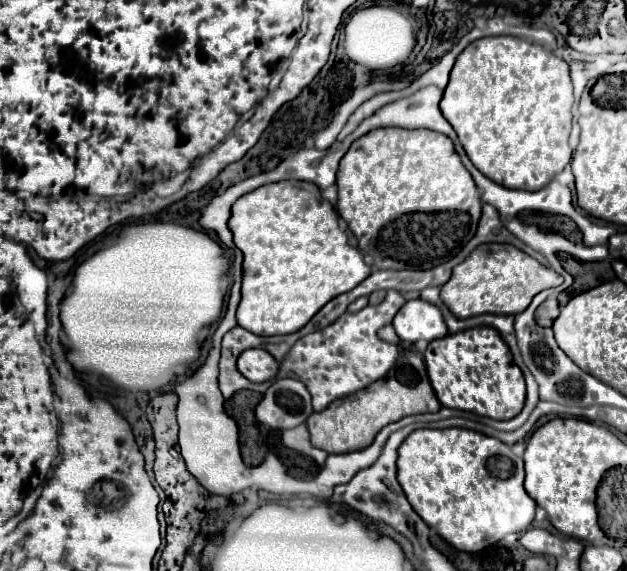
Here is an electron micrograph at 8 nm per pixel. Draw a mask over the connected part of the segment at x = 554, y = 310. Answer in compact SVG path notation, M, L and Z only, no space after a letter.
M553 296L535 310L535 320L541 326L553 326L553 322L557 320L557 316L559 316L559 302Z

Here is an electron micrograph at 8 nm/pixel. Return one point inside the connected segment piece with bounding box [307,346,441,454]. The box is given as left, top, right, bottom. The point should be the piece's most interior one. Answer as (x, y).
(350, 423)

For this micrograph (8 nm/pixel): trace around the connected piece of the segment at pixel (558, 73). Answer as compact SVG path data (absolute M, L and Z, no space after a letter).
M491 36L471 42L455 60L449 84L443 92L441 112L451 120L459 142L469 160L485 176L497 184L519 190L539 190L547 186L571 160L569 132L571 132L573 84L569 78L569 64L545 48L513 36Z

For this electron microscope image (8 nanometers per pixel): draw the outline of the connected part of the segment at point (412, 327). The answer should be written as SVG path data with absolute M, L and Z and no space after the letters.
M409 300L393 320L395 332L403 342L431 342L435 338L447 336L447 326L441 310L425 300Z

